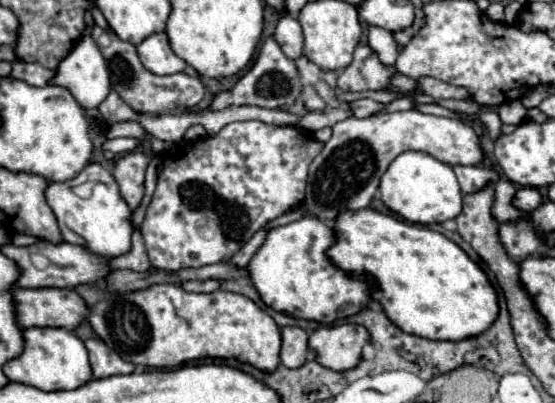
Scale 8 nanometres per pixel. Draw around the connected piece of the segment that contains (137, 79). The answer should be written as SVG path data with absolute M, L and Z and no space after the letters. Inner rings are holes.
M93 27L91 37L95 39L97 45L107 45L107 51L101 51L103 57L109 61L109 69L111 69L111 85L113 89L137 111L137 113L155 113L161 115L165 111L173 111L177 107L193 107L197 105L203 95L205 95L205 87L201 83L199 77L189 77L185 73L175 73L175 75L155 75L151 71L147 71L135 51L135 45L121 41L115 33L105 31L101 27Z

